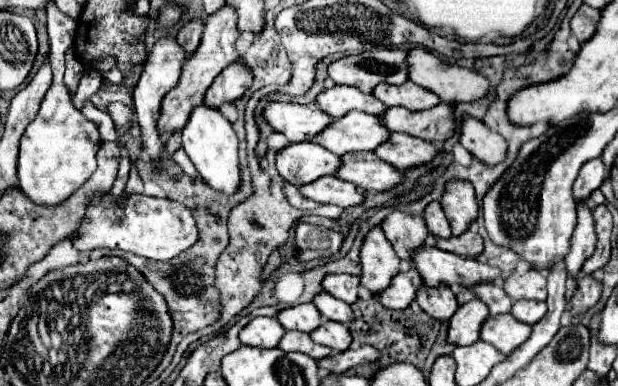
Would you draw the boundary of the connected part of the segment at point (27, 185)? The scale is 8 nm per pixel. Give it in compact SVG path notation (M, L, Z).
M51 47L51 53L55 55L55 81L41 103L39 115L27 127L21 139L17 167L23 193L37 205L47 207L55 207L67 201L93 175L97 169L95 155L101 145L95 123L87 121L87 117L83 117L83 113L71 105L71 95L63 83L65 47Z

